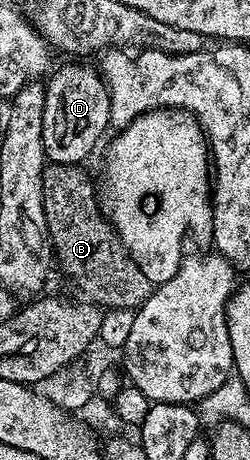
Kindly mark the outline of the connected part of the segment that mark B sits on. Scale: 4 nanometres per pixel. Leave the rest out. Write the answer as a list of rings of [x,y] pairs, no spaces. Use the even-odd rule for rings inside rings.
[[[49,163],[42,173],[43,213],[46,217],[51,254],[60,274],[62,271],[82,291],[81,295],[90,303],[110,311],[125,309],[136,312],[137,308],[144,305],[147,297],[154,291],[155,284],[135,266],[128,251],[117,251],[117,255],[113,255],[113,247],[105,247],[105,227],[101,227],[101,222],[105,217],[99,208],[99,191],[97,195],[85,169],[84,166],[76,163]]]

